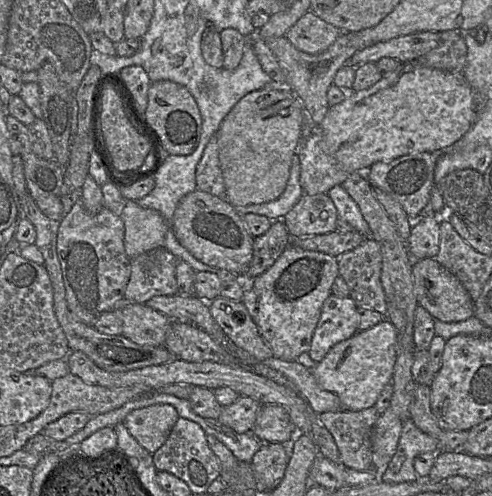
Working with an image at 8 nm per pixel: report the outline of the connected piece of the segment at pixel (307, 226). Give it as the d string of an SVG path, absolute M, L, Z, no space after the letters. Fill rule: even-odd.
M304 193L282 220L291 238L300 238L335 231L337 219L337 209L327 193Z

